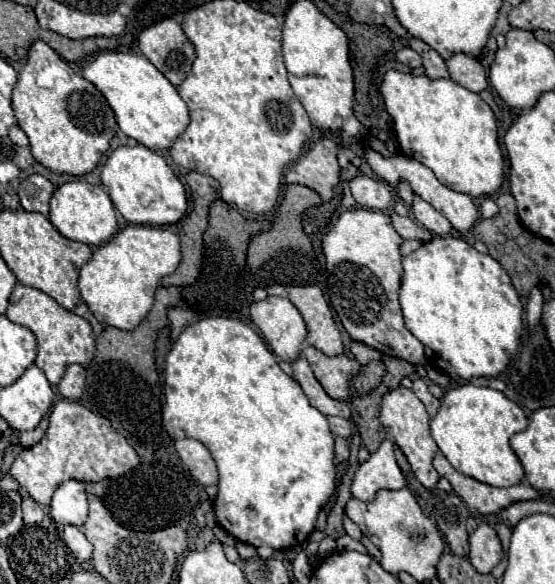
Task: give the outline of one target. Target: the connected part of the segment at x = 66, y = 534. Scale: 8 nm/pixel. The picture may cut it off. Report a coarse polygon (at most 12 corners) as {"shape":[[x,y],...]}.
{"shape":[[62,527],[62,539],[78,559],[92,557],[92,545],[78,527]]}

